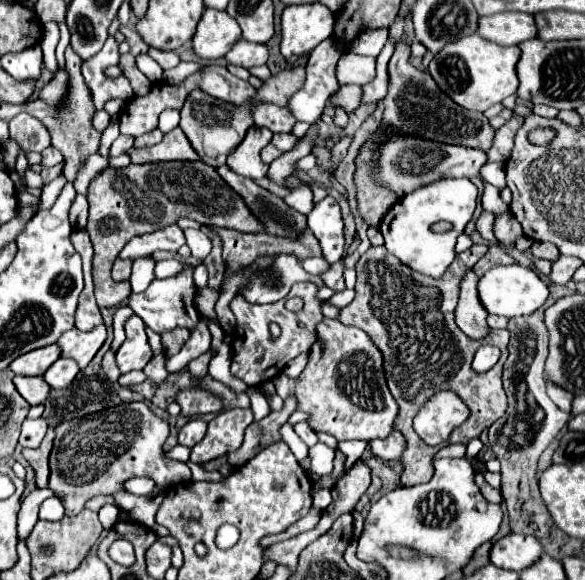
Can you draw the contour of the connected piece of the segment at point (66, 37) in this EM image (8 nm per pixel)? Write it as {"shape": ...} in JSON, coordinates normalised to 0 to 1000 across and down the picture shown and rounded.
{"shape":[[[111,36],[99,41],[101,50],[104,50],[104,67],[101,67],[101,78],[97,78],[97,105],[101,105],[101,116],[111,112],[111,84],[118,81],[121,59],[115,53],[115,40]]]}

